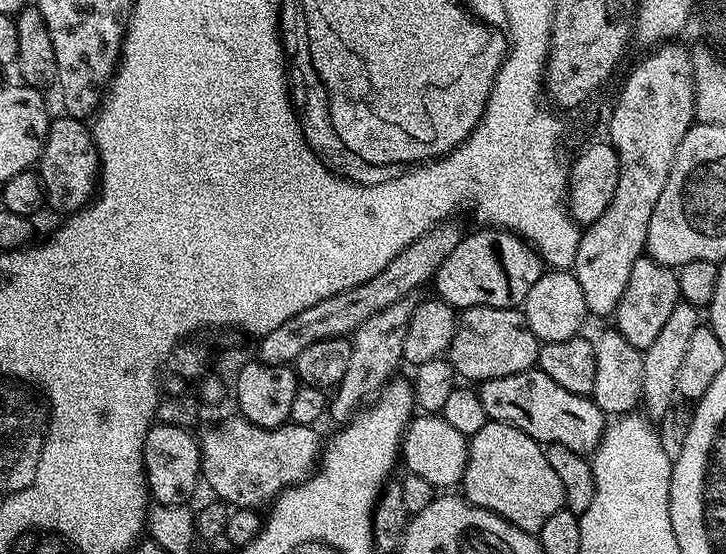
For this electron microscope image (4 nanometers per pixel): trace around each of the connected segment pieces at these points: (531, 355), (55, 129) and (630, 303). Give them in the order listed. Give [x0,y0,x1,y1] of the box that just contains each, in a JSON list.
[[446,308,541,382],[38,114,98,214],[614,254,680,350]]

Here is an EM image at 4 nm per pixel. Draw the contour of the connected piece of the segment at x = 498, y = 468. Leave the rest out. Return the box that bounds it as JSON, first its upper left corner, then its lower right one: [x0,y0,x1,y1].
[462,420,564,533]

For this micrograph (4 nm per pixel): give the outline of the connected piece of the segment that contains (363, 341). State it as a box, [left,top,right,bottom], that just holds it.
[330,299,416,422]

